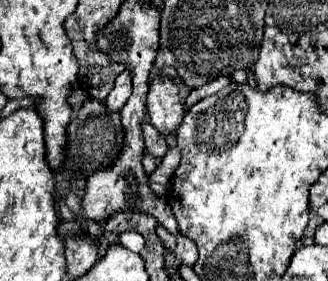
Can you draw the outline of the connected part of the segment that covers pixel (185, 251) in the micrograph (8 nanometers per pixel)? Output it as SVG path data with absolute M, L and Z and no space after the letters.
M182 233L176 235L176 249L174 249L174 253L176 253L176 257L178 257L184 265L194 265L196 259L198 259L196 243L194 243L190 237L182 235Z

